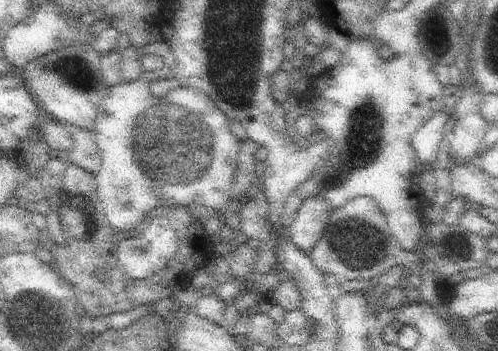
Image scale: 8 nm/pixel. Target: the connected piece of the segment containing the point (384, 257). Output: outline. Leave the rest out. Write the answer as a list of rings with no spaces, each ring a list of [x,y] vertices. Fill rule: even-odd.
[[[369,196],[356,197],[344,206],[335,208],[323,237],[319,238],[309,256],[323,274],[333,274],[339,280],[376,281],[395,265],[406,266],[414,271],[422,266],[422,258],[417,253],[406,252],[400,246],[397,238],[390,232],[385,212]]]

